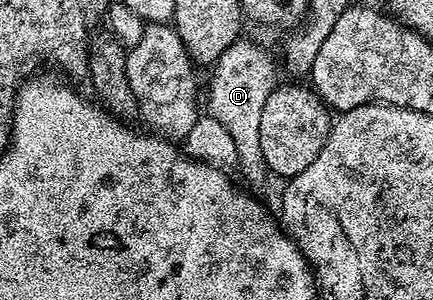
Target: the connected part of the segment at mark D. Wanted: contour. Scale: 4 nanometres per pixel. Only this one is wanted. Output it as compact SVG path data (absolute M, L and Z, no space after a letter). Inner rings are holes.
M240 39L232 43L231 46L228 47L227 50L222 53L220 57L215 60L215 64L213 68L210 70L211 73L211 86L207 89L207 109L206 112L209 114L210 117L215 119L217 122L221 123L222 127L225 127L226 131L229 131L230 138L233 139L233 143L236 144L236 151L237 151L237 172L239 171L240 175L244 177L245 180L248 181L246 184L250 186L252 190L259 191L259 188L262 187L263 184L266 183L267 179L269 180L269 172L266 167L265 159L262 158L261 153L261 142L260 142L260 120L261 120L261 111L264 110L266 97L269 96L271 92L276 89L277 80L275 80L275 65L277 69L277 61L270 57L269 54L266 53L265 50L262 49L259 45L254 45L251 41L246 41L246 39Z

